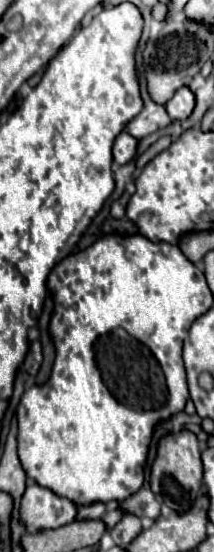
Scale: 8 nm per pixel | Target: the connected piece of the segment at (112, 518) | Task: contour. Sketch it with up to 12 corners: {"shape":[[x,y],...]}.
{"shape":[[117,501],[111,503],[111,511],[105,515],[105,527],[111,531],[123,511],[117,507]]}

